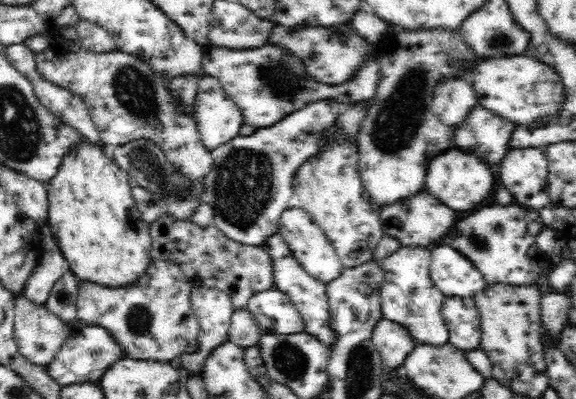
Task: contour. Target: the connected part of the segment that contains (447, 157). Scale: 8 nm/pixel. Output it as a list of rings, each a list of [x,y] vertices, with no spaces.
[[[445,151],[437,155],[429,163],[425,175],[425,189],[455,211],[467,211],[487,201],[493,193],[493,185],[495,185],[495,177],[487,167],[487,163],[481,161],[476,155],[461,153],[461,151]]]

